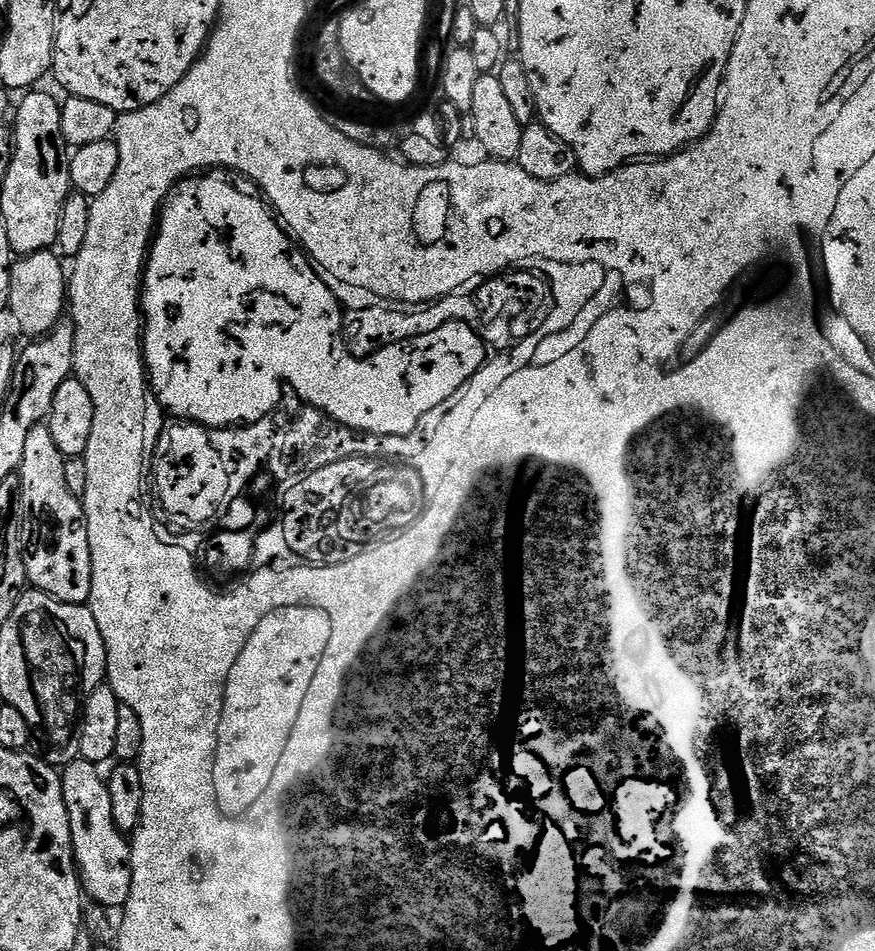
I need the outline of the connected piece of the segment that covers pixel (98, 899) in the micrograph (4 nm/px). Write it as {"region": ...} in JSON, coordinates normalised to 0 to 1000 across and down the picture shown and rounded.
{"region":[[[89,798],[72,804],[69,821],[75,843],[75,856],[80,860],[82,893],[87,899],[94,937],[102,947],[114,951],[122,957],[141,956],[142,950],[149,944],[151,931],[151,889],[147,880],[137,875],[135,869],[130,869],[130,852],[126,852],[126,831],[120,813],[103,800]]]}

